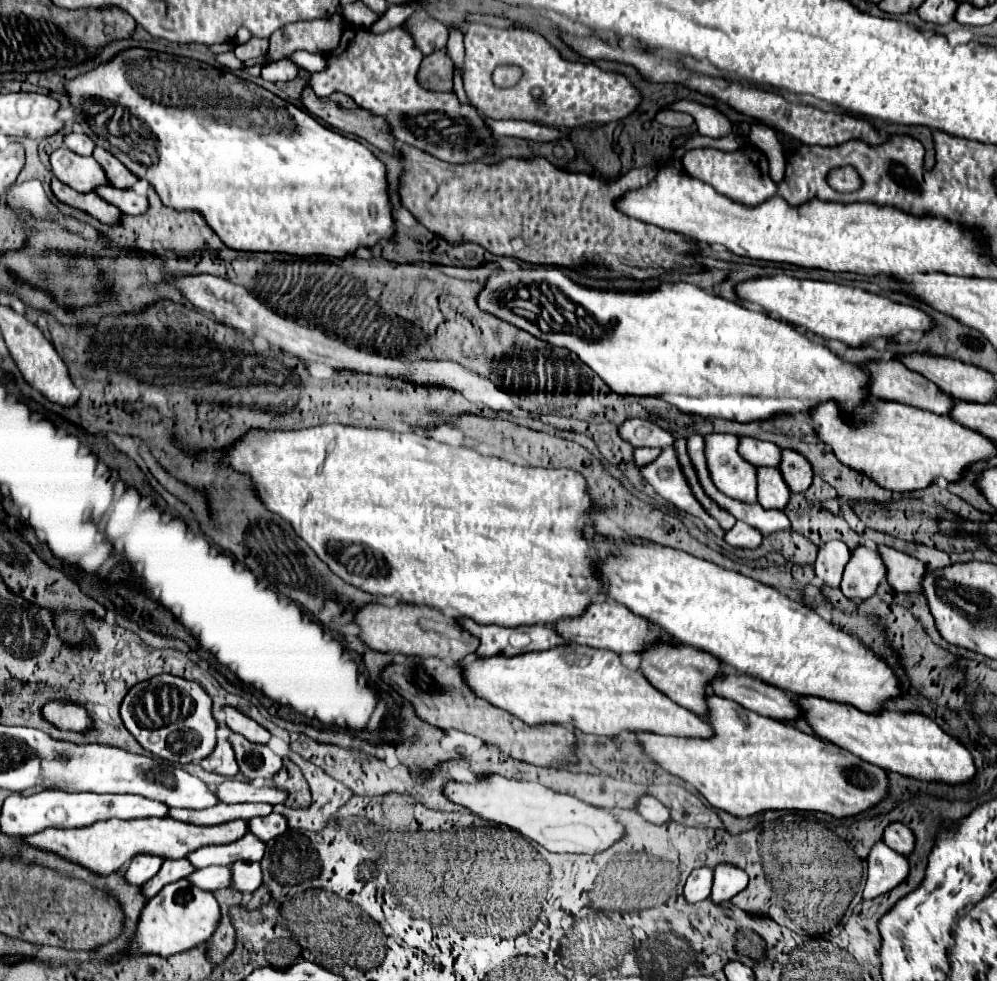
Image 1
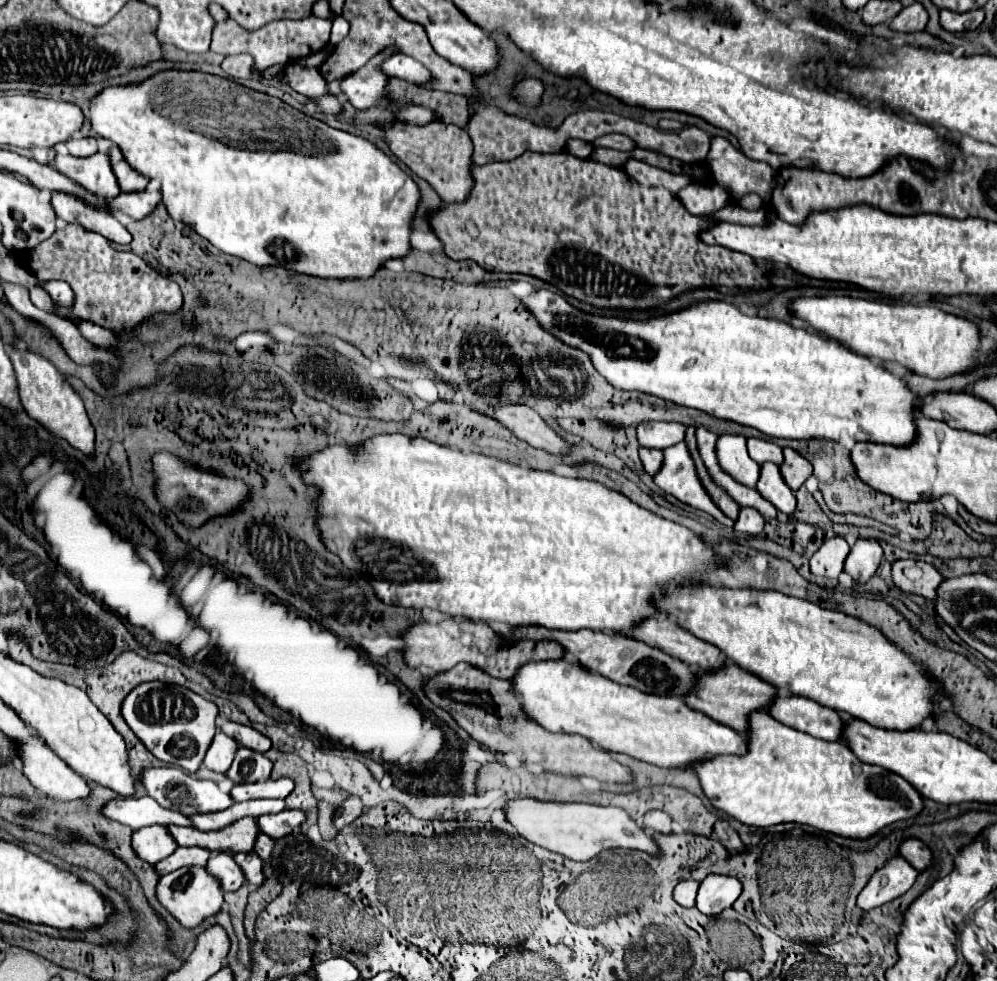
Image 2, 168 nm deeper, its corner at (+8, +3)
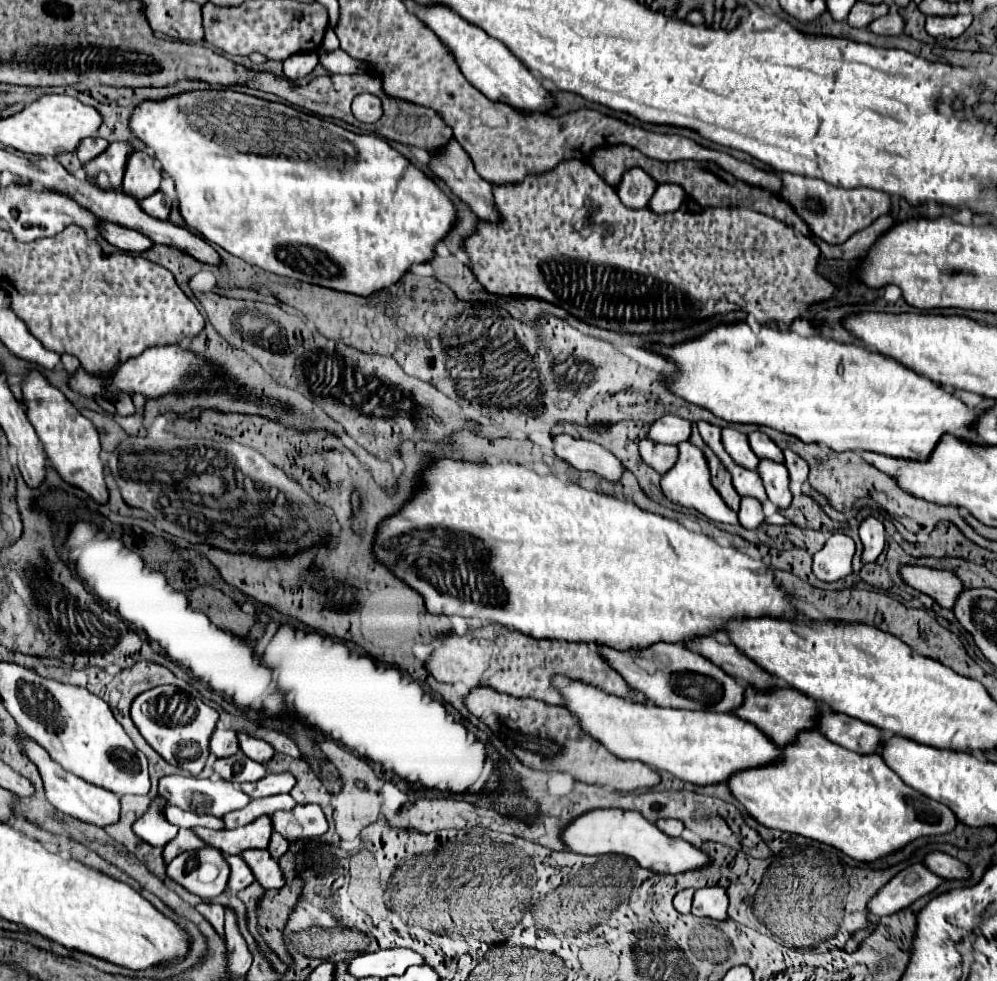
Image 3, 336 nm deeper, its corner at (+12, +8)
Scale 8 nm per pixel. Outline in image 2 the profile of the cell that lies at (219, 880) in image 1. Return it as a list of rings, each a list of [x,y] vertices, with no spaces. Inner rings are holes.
[[[214,852],[208,860],[208,866],[212,876],[218,876],[224,892],[234,892],[244,884],[244,872],[238,864],[234,864],[234,858],[226,852]]]

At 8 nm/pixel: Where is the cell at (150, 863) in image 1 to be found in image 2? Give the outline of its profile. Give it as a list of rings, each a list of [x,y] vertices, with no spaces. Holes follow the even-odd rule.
[[[148,826],[132,834],[132,848],[142,860],[158,864],[162,858],[170,856],[178,844],[166,826]]]

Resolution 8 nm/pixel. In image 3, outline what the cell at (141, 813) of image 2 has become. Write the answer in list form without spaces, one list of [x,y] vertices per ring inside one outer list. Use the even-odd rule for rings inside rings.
[[[166,807],[166,819],[170,819],[170,823],[190,829],[190,827],[208,827],[208,829],[222,829],[224,823],[222,819],[214,817],[214,815],[196,815],[192,811],[182,811],[178,807]]]

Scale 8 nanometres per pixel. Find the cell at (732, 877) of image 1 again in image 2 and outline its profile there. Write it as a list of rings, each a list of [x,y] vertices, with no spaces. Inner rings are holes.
[[[706,876],[700,884],[696,908],[706,916],[718,916],[724,908],[730,908],[740,896],[742,886],[732,876]]]

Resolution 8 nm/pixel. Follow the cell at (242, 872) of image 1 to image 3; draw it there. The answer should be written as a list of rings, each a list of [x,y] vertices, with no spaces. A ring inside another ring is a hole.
[[[266,849],[242,851],[240,857],[248,863],[248,867],[252,869],[256,881],[258,881],[264,889],[280,889],[280,887],[284,885],[282,871],[280,871],[278,863],[270,857],[270,853],[268,853]]]

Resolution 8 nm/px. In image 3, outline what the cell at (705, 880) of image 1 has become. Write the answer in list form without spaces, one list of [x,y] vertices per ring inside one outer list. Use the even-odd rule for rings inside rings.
[[[682,889],[674,895],[674,907],[680,911],[680,913],[690,913],[690,905],[692,905],[692,895],[694,895],[694,889]]]

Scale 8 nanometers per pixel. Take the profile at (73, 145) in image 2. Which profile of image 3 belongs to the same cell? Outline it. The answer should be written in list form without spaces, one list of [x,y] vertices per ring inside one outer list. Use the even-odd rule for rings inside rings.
[[[90,137],[90,139],[84,139],[82,145],[78,145],[76,155],[78,155],[80,163],[88,163],[96,155],[100,155],[106,147],[108,147],[108,141],[106,139],[102,139],[102,137]]]

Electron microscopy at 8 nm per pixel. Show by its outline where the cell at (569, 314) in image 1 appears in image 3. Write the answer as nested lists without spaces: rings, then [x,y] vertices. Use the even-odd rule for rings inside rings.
[[[746,321],[720,323],[702,335],[676,345],[650,345],[650,351],[668,361],[674,371],[662,373],[662,385],[680,399],[712,411],[730,423],[764,425],[802,439],[804,443],[822,443],[834,451],[874,451],[900,459],[928,459],[944,433],[978,441],[972,431],[976,413],[958,397],[946,393],[930,379],[916,375],[902,363],[874,353],[866,347],[828,341],[820,335],[800,337],[794,331],[780,331],[760,325],[760,335],[752,333]]]

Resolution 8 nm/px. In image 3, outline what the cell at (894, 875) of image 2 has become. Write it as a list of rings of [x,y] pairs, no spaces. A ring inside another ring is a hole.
[[[914,863],[906,871],[900,871],[898,875],[894,875],[882,887],[882,891],[872,895],[872,899],[868,903],[870,913],[874,917],[892,915],[892,913],[900,911],[902,907],[910,905],[912,901],[916,901],[918,897],[922,897],[924,893],[936,889],[940,883],[942,883],[942,877],[934,875],[920,863]]]

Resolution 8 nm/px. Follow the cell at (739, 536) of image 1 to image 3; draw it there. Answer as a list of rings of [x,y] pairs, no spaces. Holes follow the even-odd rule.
[[[744,497],[742,503],[740,503],[738,519],[740,519],[740,525],[746,527],[746,529],[760,527],[762,521],[764,521],[764,513],[762,513],[760,501],[754,499],[754,497]]]

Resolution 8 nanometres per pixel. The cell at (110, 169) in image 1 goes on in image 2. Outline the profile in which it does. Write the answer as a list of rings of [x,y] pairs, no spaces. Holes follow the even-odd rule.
[[[110,144],[108,152],[110,152],[110,160],[114,164],[114,174],[118,176],[118,184],[120,184],[122,192],[140,192],[148,186],[148,178],[142,176],[140,172],[136,172],[134,168],[130,168],[130,164],[122,156],[120,148],[116,148],[116,144]]]

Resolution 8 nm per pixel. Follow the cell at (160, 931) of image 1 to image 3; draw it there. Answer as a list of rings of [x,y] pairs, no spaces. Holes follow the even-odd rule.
[[[204,847],[200,851],[180,853],[166,867],[166,875],[188,889],[190,893],[212,899],[226,889],[230,867],[222,853],[214,847]]]

